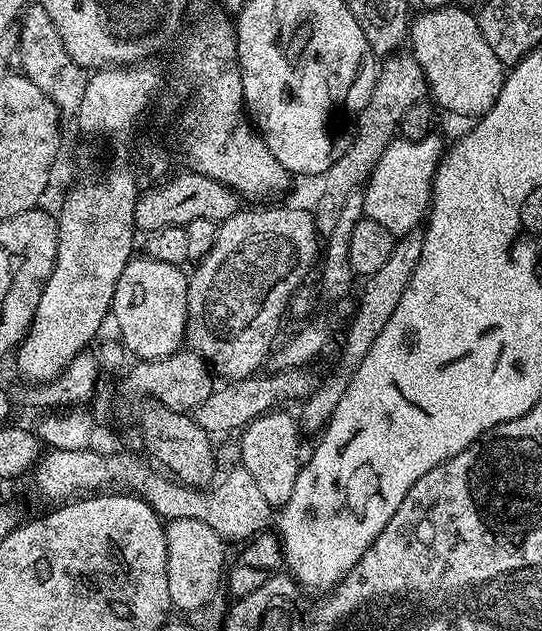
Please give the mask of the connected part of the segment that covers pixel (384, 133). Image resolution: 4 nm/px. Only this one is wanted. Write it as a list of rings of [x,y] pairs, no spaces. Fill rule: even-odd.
[[[411,52],[390,53],[379,62],[370,103],[366,103],[366,107],[356,119],[352,142],[346,147],[343,155],[322,175],[321,181],[324,182],[320,185],[320,194],[316,197],[316,209],[314,208],[317,234],[327,235],[332,230],[346,195],[350,195],[350,191],[361,188],[367,182],[378,159],[382,159],[386,147],[397,136],[402,115],[406,115],[406,111],[414,107],[414,103],[425,100],[427,93],[428,84],[424,72],[422,67],[418,67],[418,59],[414,59]]]

